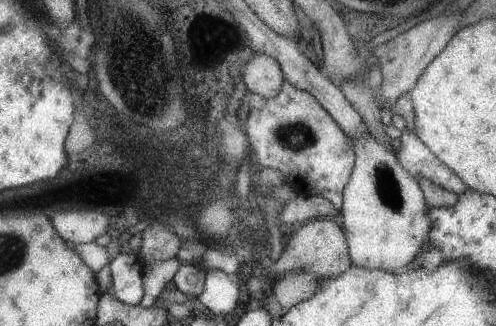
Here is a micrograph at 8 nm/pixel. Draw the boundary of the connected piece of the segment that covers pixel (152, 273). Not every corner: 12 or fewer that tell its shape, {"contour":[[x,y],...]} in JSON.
{"contour":[[174,257],[144,265],[145,293],[139,305],[152,306],[172,282],[181,261]]}

